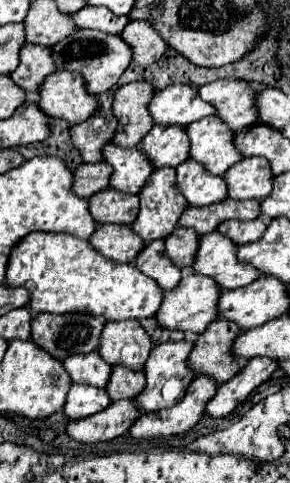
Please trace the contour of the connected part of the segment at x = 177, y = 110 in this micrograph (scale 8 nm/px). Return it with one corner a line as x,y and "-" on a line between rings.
170,85
154,93
148,113
156,125
188,125
214,115
214,107
200,99
194,85

